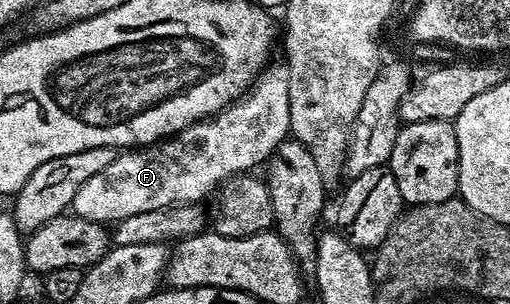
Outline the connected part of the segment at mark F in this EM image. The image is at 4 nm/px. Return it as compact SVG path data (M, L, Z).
M275 64L269 65L267 69L261 73L260 77L256 79L248 88L248 93L243 94L237 102L231 102L231 104L224 110L220 110L217 114L213 114L210 118L204 118L201 122L196 122L193 126L187 126L182 132L173 134L170 138L165 138L163 142L155 142L153 146L142 146L139 148L129 149L127 152L120 152L115 155L112 163L107 164L106 168L102 169L102 172L98 172L96 176L91 176L82 186L79 188L77 195L74 196L71 204L71 213L75 214L77 218L85 218L91 222L98 222L101 224L114 224L118 220L122 220L126 216L134 216L137 212L154 212L155 210L161 210L167 206L181 206L182 204L190 204L195 202L197 204L203 203L204 197L208 193L215 191L217 187L228 181L230 178L237 176L247 175L255 166L263 167L267 163L268 159L272 157L273 152L278 148L278 144L282 144L284 139L289 137L290 134L290 92L288 91L288 67L287 65Z

